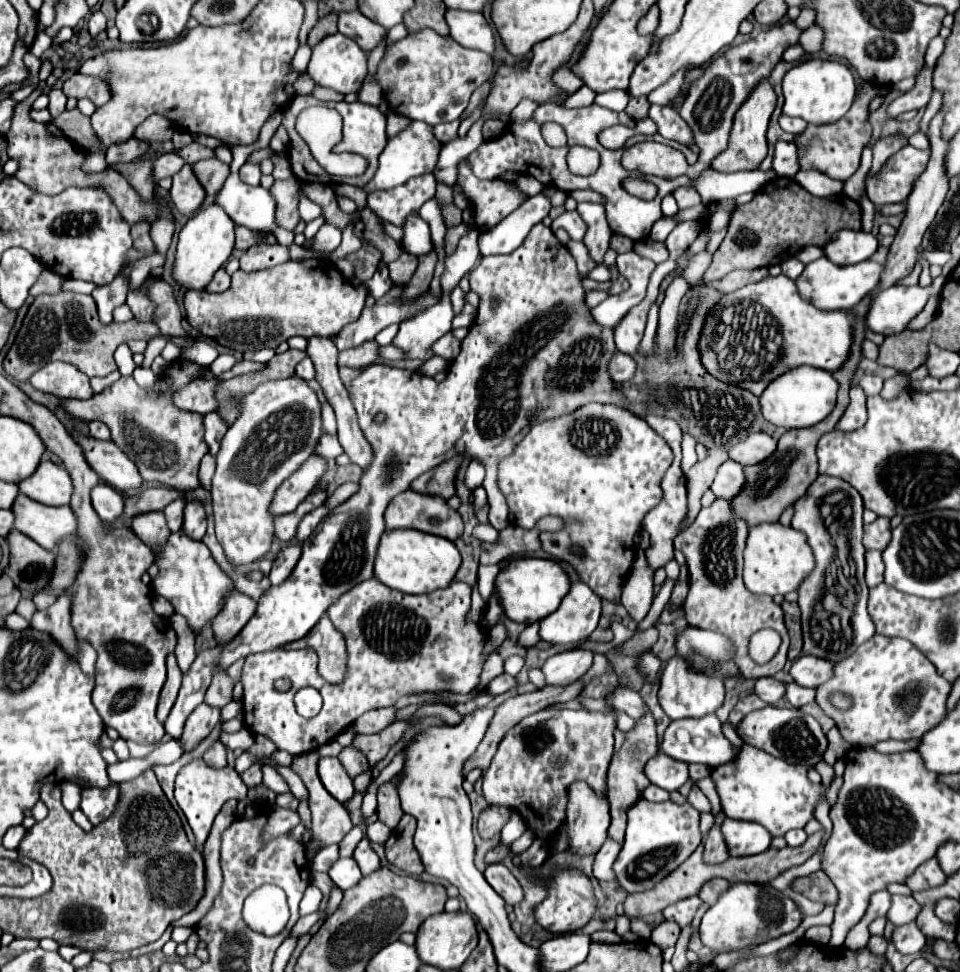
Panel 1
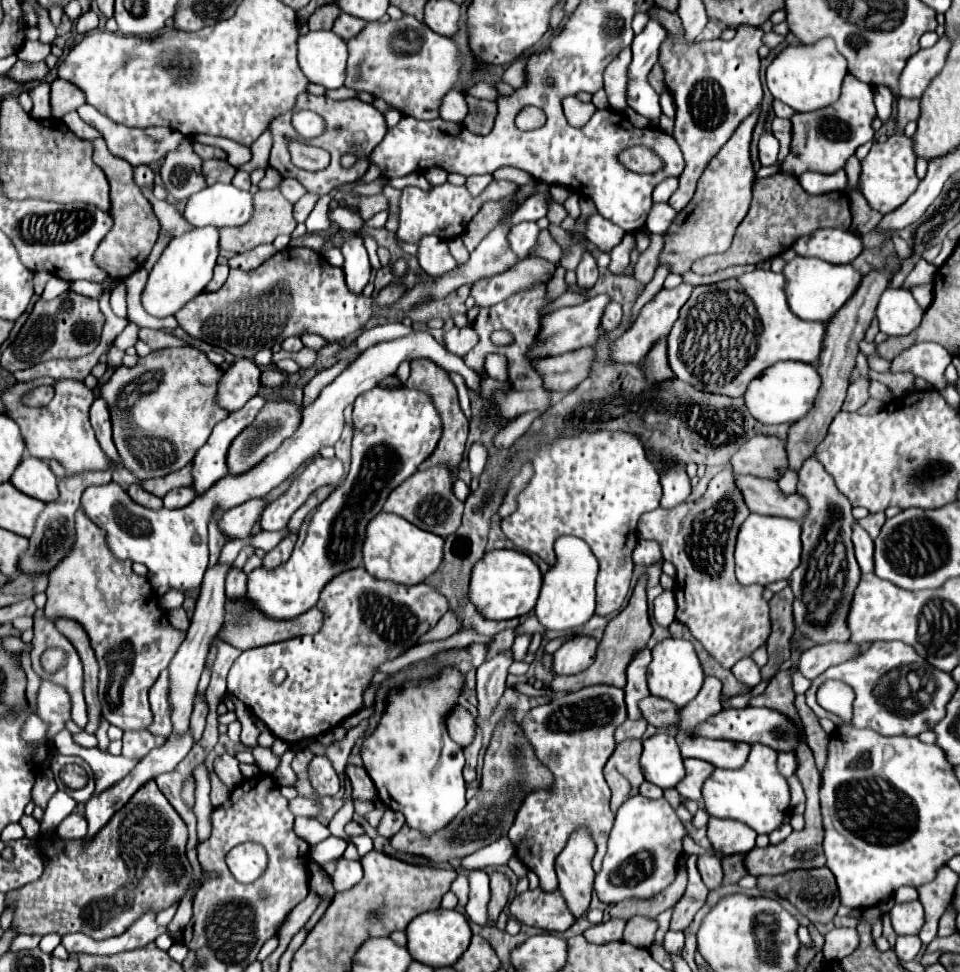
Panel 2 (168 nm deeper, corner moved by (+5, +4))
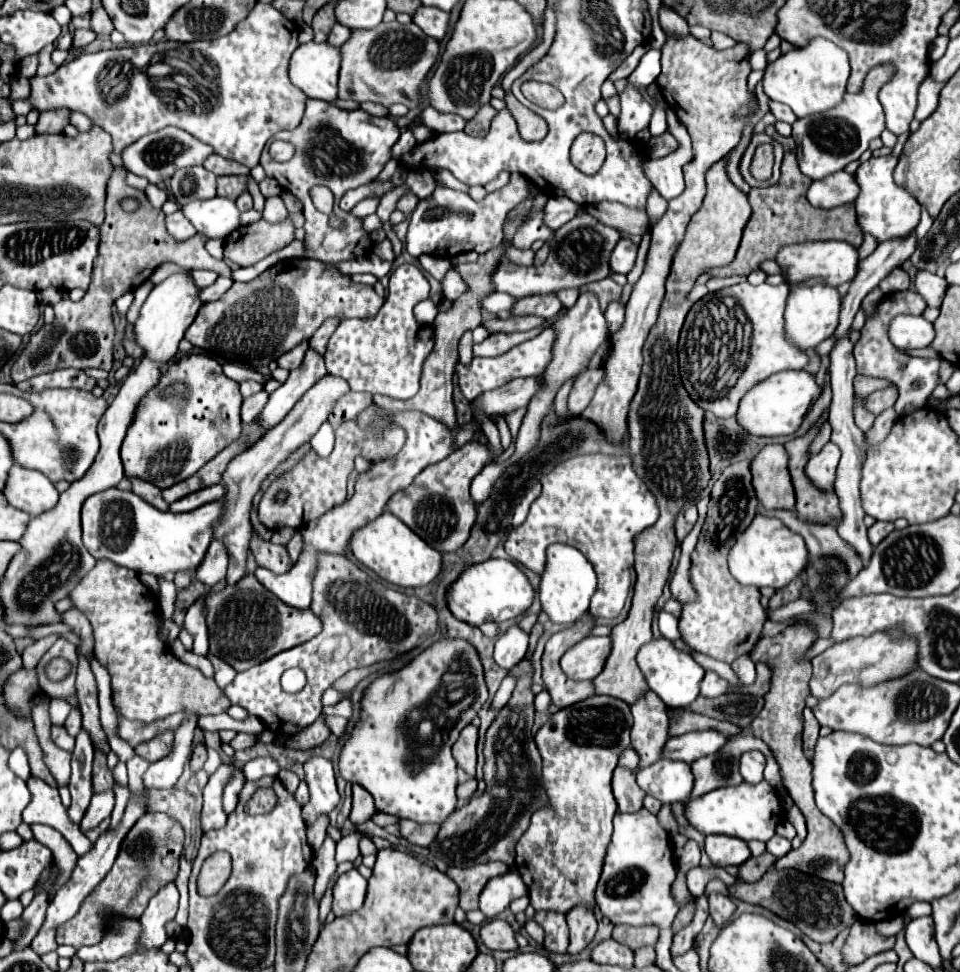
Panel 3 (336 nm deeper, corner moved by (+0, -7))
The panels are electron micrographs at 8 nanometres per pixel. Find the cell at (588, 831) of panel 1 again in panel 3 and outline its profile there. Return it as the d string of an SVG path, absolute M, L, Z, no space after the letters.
M576 905L574 909L570 909L570 913L566 913L566 921L568 921L568 927L570 927L568 953L576 955L594 939L596 915L590 907Z

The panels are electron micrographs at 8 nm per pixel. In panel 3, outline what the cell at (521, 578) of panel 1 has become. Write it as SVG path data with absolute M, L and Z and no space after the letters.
M488 559L484 563L468 567L458 581L454 581L448 593L448 605L454 617L468 625L482 625L488 621L502 623L514 621L524 615L534 603L534 587L530 585L528 577L508 559Z

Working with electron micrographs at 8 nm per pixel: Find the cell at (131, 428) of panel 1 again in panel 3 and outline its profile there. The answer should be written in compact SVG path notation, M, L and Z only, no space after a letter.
M198 351L184 353L160 373L158 385L142 397L122 443L122 463L128 479L144 479L158 489L192 477L242 431L242 395L238 383L222 373L222 365Z

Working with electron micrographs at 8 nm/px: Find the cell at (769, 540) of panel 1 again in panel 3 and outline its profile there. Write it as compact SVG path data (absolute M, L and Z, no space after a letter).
M756 515L752 525L734 543L730 557L728 557L728 563L730 563L730 573L742 585L754 585L758 589L760 587L782 589L794 577L800 577L802 571L806 569L808 549L802 541L802 535L790 531L782 521Z

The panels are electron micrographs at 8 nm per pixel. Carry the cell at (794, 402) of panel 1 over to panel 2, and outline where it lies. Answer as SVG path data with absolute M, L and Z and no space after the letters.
M777 362L769 370L763 370L749 386L743 396L745 406L749 414L759 420L761 424L783 424L783 422L797 422L809 412L809 406L813 406L813 398L817 396L817 390L821 386L821 378L817 374L817 368L813 364L805 362Z

